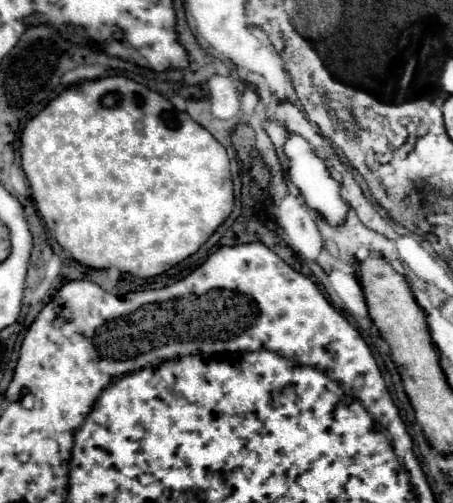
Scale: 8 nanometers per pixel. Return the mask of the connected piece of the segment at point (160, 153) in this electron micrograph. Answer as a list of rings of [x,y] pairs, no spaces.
[[[120,75],[102,77],[94,81],[82,81],[76,85],[70,85],[66,91],[54,97],[36,117],[32,117],[24,125],[24,131],[20,135],[20,161],[28,177],[38,213],[44,219],[48,231],[52,233],[52,237],[58,241],[62,249],[72,253],[72,257],[86,267],[96,267],[96,269],[116,267],[136,277],[160,275],[168,271],[172,265],[196,253],[208,241],[208,237],[220,227],[220,223],[232,213],[232,207],[234,207],[232,175],[230,175],[230,161],[228,161],[226,149],[204,127],[194,123],[188,113],[178,111],[166,97]]]

